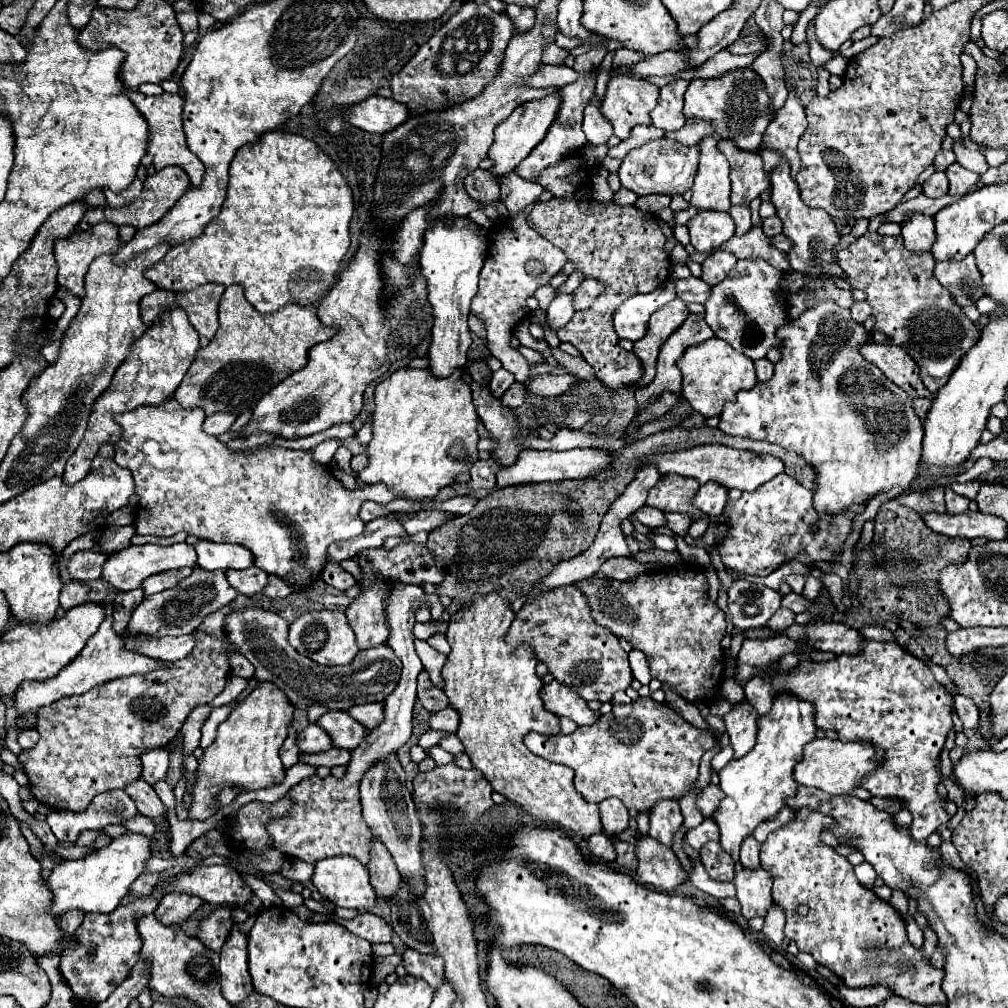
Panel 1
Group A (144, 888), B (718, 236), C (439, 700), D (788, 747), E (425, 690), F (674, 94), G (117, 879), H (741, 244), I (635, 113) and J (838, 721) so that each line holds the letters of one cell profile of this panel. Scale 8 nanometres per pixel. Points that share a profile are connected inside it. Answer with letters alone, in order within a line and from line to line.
A
B
C E
D
F
G
H
I
J

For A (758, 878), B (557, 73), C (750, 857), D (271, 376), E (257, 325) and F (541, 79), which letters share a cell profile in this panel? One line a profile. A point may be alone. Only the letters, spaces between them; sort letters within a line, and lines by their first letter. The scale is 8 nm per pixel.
A
B F
C
D E

